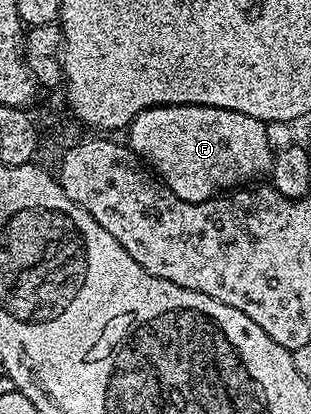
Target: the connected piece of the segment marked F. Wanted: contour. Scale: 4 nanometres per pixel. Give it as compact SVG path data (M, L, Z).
M178 104L177 106L157 106L149 110L141 110L141 114L137 114L137 118L133 118L133 122L127 125L125 129L125 143L150 171L162 180L163 185L169 190L173 190L173 194L177 194L177 198L181 198L185 202L205 202L212 196L226 194L232 190L238 189L240 186L250 185L258 176L266 177L271 171L271 162L273 154L269 150L269 141L265 139L265 123L257 118L249 118L249 114L237 114L233 110L225 110L224 108L210 108L209 106L201 106L200 104Z

